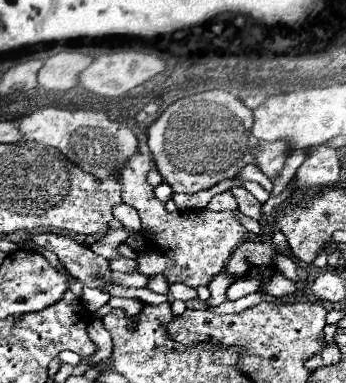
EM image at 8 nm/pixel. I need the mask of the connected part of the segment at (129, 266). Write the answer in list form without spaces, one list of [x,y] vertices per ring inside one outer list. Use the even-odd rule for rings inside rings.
[[[117,257],[117,259],[111,259],[109,263],[111,263],[111,269],[119,271],[119,273],[135,273],[137,271],[137,261],[133,261],[133,259]]]

